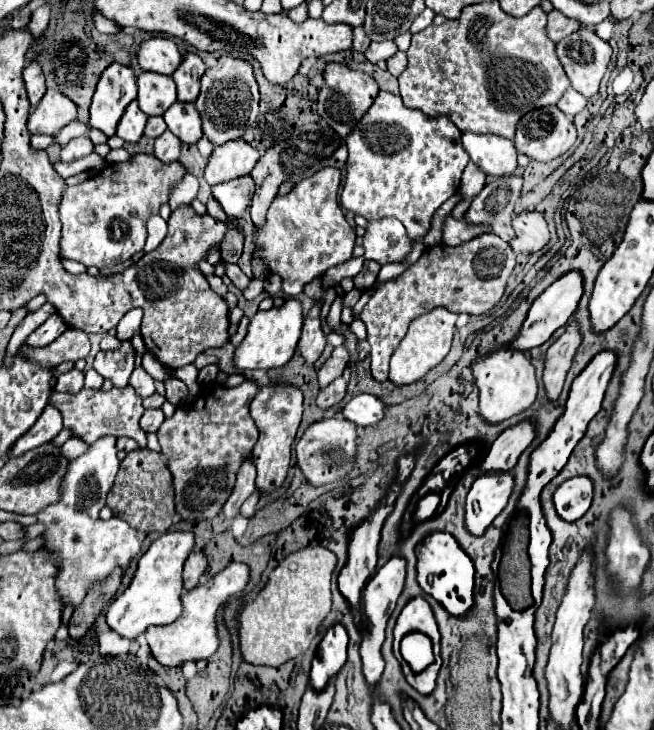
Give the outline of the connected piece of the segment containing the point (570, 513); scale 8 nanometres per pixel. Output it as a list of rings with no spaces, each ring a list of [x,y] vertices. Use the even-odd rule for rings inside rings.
[[[572,477],[564,481],[556,493],[554,493],[554,505],[558,515],[564,521],[576,521],[580,515],[584,515],[592,503],[592,479],[590,477]]]

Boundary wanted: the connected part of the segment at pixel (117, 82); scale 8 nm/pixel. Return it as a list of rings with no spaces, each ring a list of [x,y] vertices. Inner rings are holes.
[[[108,65],[104,69],[90,105],[90,127],[114,135],[126,105],[136,99],[136,77],[128,65]]]

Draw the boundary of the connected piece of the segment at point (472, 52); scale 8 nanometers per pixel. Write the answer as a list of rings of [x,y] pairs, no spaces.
[[[498,1],[468,5],[462,9],[460,19],[446,19],[436,15],[430,27],[412,35],[412,45],[406,51],[408,67],[398,77],[404,105],[416,107],[430,117],[444,115],[460,131],[482,135],[492,133],[512,139],[524,113],[538,107],[556,105],[556,101],[560,101],[564,91],[570,87],[568,75],[556,57],[556,43],[546,33],[546,23],[548,15],[542,7],[534,7],[524,17],[510,17],[500,9]]]

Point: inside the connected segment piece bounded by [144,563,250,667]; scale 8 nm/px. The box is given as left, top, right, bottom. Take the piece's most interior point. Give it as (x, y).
(193, 636)

